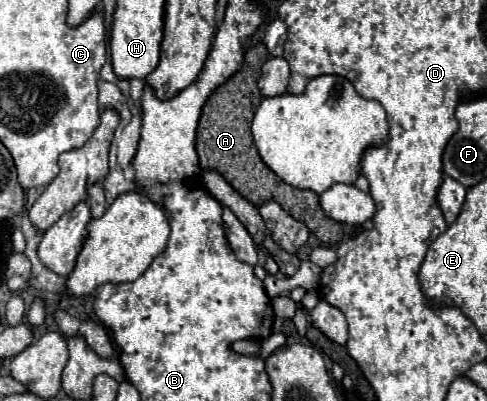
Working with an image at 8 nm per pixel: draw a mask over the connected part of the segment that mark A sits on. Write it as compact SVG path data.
M257 44L245 52L245 62L243 68L237 70L225 84L215 88L209 96L209 100L203 106L199 128L197 128L197 154L199 154L199 166L213 168L225 176L225 180L249 202L255 206L261 206L267 200L275 200L281 204L281 208L291 214L295 220L301 220L319 240L323 246L331 246L341 242L343 230L341 224L327 218L325 212L319 206L319 194L311 190L299 190L289 184L285 184L273 170L269 170L251 136L251 120L257 110L257 106L263 100L263 94L259 92L257 78L261 74L261 62L269 58L269 52L263 44Z

